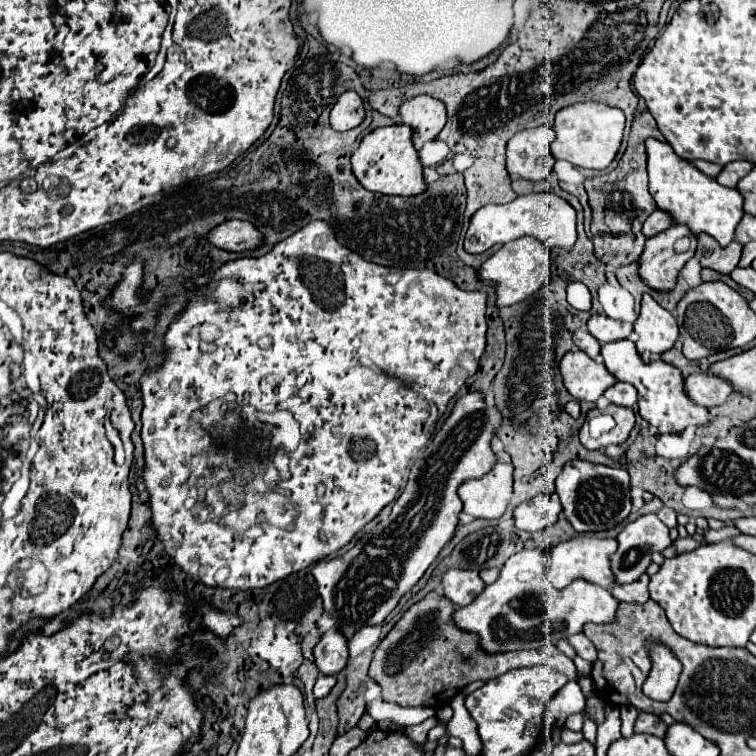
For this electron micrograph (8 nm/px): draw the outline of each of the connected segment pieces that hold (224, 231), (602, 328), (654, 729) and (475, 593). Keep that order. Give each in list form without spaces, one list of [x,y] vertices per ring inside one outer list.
[[[228,220],[228,222],[212,228],[208,232],[206,240],[212,246],[218,246],[218,248],[224,248],[224,250],[248,252],[248,250],[254,250],[260,244],[262,234],[250,222]]]
[[[594,314],[588,320],[588,332],[592,336],[596,336],[598,342],[606,344],[606,342],[628,338],[632,332],[632,324],[630,322],[616,322],[614,318],[608,318],[606,314]]]
[[[642,712],[642,714],[638,716],[634,728],[636,728],[636,732],[644,732],[644,734],[652,734],[652,736],[664,738],[668,726],[660,720],[660,716],[650,714],[650,712]]]
[[[448,570],[442,578],[442,586],[444,596],[450,598],[458,608],[462,608],[474,602],[482,594],[486,584],[474,570]]]

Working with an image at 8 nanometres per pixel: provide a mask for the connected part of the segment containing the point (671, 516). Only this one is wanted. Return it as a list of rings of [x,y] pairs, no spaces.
[[[662,506],[662,508],[660,508],[658,518],[660,518],[668,528],[677,527],[677,514],[672,508],[668,508],[668,506]]]

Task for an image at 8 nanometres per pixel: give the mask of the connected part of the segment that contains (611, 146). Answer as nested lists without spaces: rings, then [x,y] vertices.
[[[580,102],[558,110],[554,122],[556,138],[552,142],[552,154],[556,160],[568,160],[578,168],[604,170],[614,160],[624,132],[624,112],[600,102]]]

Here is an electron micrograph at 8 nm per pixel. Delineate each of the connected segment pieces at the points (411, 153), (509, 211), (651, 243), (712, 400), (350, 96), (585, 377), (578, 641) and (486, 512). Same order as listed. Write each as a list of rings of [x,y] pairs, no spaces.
[[[404,124],[382,126],[372,130],[360,140],[360,146],[352,154],[352,170],[358,182],[372,192],[392,194],[392,196],[412,196],[420,194],[426,188],[422,176],[422,164],[418,160],[418,152],[412,146],[412,128]]]
[[[550,192],[518,196],[510,204],[502,206],[496,204],[482,206],[470,220],[464,238],[464,250],[470,254],[480,254],[494,244],[506,244],[520,236],[536,236],[538,240],[544,242],[548,250],[556,246],[570,250],[576,242],[576,210],[564,198]]]
[[[674,224],[646,242],[646,248],[638,264],[640,264],[640,278],[650,288],[660,292],[674,288],[680,268],[694,256],[694,250],[696,250],[696,238],[692,238],[692,244],[686,252],[674,250],[676,240],[686,236],[688,236],[688,228]]]
[[[700,372],[684,380],[684,390],[692,402],[710,408],[710,406],[724,404],[732,392],[732,386],[718,376]]]
[[[346,90],[344,94],[340,94],[340,98],[336,100],[330,112],[330,126],[334,130],[344,132],[344,130],[356,128],[362,120],[364,120],[364,104],[360,96],[352,90]]]
[[[582,350],[564,354],[560,362],[560,374],[564,378],[566,390],[578,402],[596,402],[604,394],[604,390],[616,382],[602,360],[592,360]]]
[[[580,632],[580,634],[572,634],[572,638],[568,638],[568,642],[576,648],[576,652],[578,652],[578,656],[582,656],[584,660],[590,660],[590,662],[594,662],[596,660],[596,646],[586,638],[586,634],[584,632]]]
[[[496,464],[482,478],[466,480],[458,488],[464,512],[474,518],[500,518],[512,496],[512,464]]]

